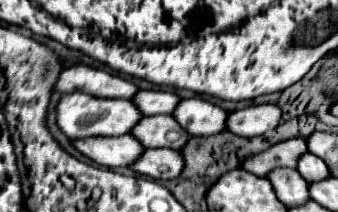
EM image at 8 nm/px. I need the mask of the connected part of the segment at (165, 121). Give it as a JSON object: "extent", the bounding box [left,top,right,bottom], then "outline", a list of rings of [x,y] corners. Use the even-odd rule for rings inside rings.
{"extent":[131,115,189,151],"outline":[[[171,115],[145,117],[133,127],[131,135],[141,139],[145,147],[169,147],[175,151],[179,151],[189,139],[189,133]]]}

